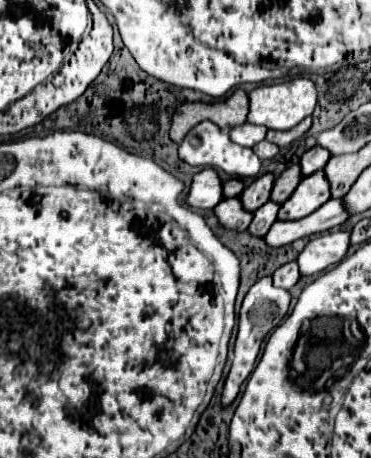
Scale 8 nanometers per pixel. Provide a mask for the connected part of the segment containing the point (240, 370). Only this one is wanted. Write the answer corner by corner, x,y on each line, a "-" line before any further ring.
265,276
261,280
257,280
243,304
241,304
241,312
239,312
239,332
237,332
237,338
235,338
235,344
233,344
233,362
231,362
231,370
229,370
229,376
225,380
225,390
223,390
223,404
231,404
243,384
243,380
253,372
255,368
255,360
257,360
257,354
259,354
259,348
261,348
261,342
265,340
265,336
275,330
285,314
287,314
287,308
289,308
289,292
287,290
281,290
281,288
275,288
273,282
271,282
271,276

